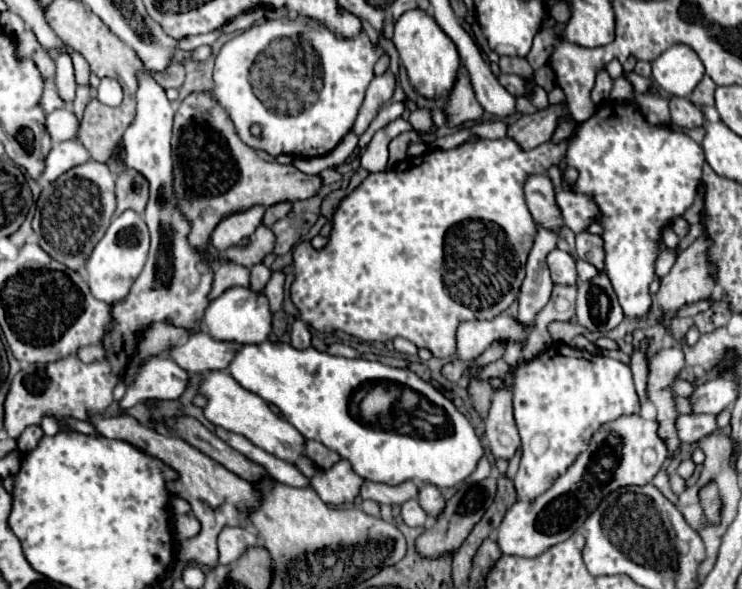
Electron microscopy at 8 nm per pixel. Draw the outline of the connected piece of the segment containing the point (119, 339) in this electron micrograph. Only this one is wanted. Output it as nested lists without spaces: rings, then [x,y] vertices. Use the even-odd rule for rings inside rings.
[[[137,71],[137,115],[133,119],[133,123],[125,129],[123,135],[123,143],[127,149],[127,159],[125,165],[137,169],[139,173],[143,173],[151,185],[149,191],[149,203],[145,209],[145,221],[151,233],[151,249],[149,249],[149,257],[147,263],[141,271],[141,275],[137,277],[137,281],[131,287],[131,293],[115,303],[111,307],[113,311],[113,319],[115,319],[115,327],[111,331],[107,331],[105,339],[103,339],[103,347],[105,347],[105,361],[95,361],[91,365],[83,363],[79,357],[65,357],[59,359],[55,363],[35,363],[35,365],[27,365],[23,367],[11,381],[9,393],[5,397],[3,409],[5,409],[5,417],[3,417],[3,429],[7,431],[9,437],[17,439],[25,427],[29,425],[39,425],[43,415],[55,415],[55,417],[75,417],[81,421],[89,421],[91,415],[101,415],[107,409],[107,399],[113,399],[113,387],[121,381],[121,373],[125,371],[127,363],[131,361],[133,353],[137,351],[137,341],[139,335],[145,327],[149,327],[149,323],[155,321],[169,321],[173,325],[185,327],[189,333],[193,333],[193,329],[197,327],[197,323],[203,317],[205,307],[209,305],[207,295],[211,291],[211,283],[213,283],[213,269],[207,261],[201,259],[201,255],[189,245],[187,241],[187,233],[189,233],[189,221],[177,211],[177,199],[173,193],[173,159],[171,159],[171,127],[173,127],[173,115],[175,109],[169,103],[169,99],[165,97],[165,89],[147,73],[147,71]]]

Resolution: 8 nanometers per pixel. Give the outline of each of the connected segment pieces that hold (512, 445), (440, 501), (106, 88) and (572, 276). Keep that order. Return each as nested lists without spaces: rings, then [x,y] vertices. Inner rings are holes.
[[[505,385],[503,389],[495,391],[493,403],[489,409],[489,417],[485,419],[485,435],[489,439],[491,451],[497,459],[511,459],[519,449],[519,433],[513,419],[511,407],[511,391]]]
[[[431,483],[419,485],[417,499],[419,499],[419,505],[425,509],[425,513],[431,517],[437,517],[445,507],[445,499],[443,499],[441,491],[437,487],[433,487]]]
[[[103,77],[101,85],[97,87],[97,91],[99,91],[97,99],[101,103],[105,103],[105,105],[119,105],[123,101],[121,85],[115,79],[111,79],[111,77]]]
[[[553,249],[547,255],[547,265],[551,271],[551,279],[557,285],[575,285],[577,283],[577,269],[575,269],[575,259],[561,251],[561,249]]]

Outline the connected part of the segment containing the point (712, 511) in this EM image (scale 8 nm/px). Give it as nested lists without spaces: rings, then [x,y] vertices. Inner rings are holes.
[[[709,481],[705,487],[701,487],[699,499],[701,499],[701,509],[703,509],[703,515],[705,515],[705,521],[719,525],[723,503],[721,503],[721,493],[719,493],[717,483]]]

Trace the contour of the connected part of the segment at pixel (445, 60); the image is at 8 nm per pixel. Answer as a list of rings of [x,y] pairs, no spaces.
[[[407,11],[401,15],[401,19],[395,23],[395,35],[393,45],[399,51],[401,63],[409,73],[409,81],[415,87],[415,91],[427,99],[447,99],[459,73],[459,53],[453,41],[441,31],[441,27],[435,23],[431,15],[425,11]]]

